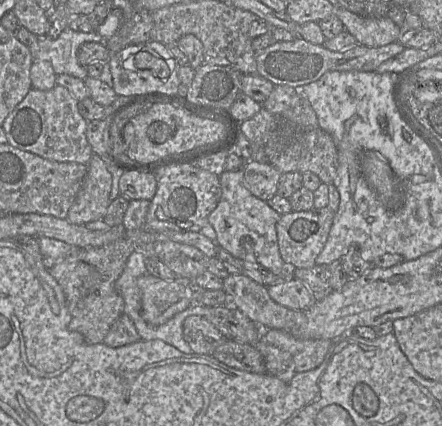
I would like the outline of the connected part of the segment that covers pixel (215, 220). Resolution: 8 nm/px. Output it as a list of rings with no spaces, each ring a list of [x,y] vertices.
[[[243,169],[224,171],[220,176],[222,194],[216,208],[208,216],[208,222],[216,232],[216,243],[232,256],[249,262],[257,262],[275,274],[286,271],[278,247],[276,224],[281,215],[267,201],[255,197],[246,187]]]

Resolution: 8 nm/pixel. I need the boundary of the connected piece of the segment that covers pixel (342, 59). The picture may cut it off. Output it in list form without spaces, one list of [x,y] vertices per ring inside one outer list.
[[[301,37],[292,41],[275,42],[261,52],[256,52],[257,74],[274,85],[286,85],[293,88],[317,81],[328,71],[376,71],[383,62],[404,51],[398,41],[380,47],[366,47],[360,44],[339,52],[326,49],[323,45],[311,44]]]

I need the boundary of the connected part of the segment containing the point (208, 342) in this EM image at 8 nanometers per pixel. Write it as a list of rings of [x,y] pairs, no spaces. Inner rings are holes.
[[[189,316],[183,323],[183,337],[193,353],[212,355],[224,342],[221,332],[202,316]]]

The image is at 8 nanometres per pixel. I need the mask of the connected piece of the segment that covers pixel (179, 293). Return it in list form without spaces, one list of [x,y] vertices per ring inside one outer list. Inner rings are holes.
[[[149,274],[138,278],[137,285],[140,289],[142,300],[141,316],[146,323],[154,327],[163,325],[176,314],[191,306],[186,285],[182,283],[185,281],[180,278],[178,278],[178,281],[167,281]]]

